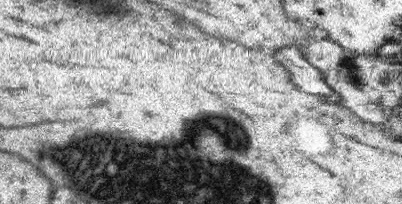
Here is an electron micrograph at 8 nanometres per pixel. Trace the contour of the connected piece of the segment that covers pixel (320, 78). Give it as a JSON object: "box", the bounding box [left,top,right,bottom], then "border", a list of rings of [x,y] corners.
{"box":[276,50,332,96],"border":[[[282,50],[276,56],[284,68],[288,68],[290,72],[290,80],[292,84],[300,90],[300,92],[308,92],[308,94],[318,94],[318,96],[328,96],[332,92],[332,88],[326,84],[324,74],[314,68],[302,54],[301,50]]]}

